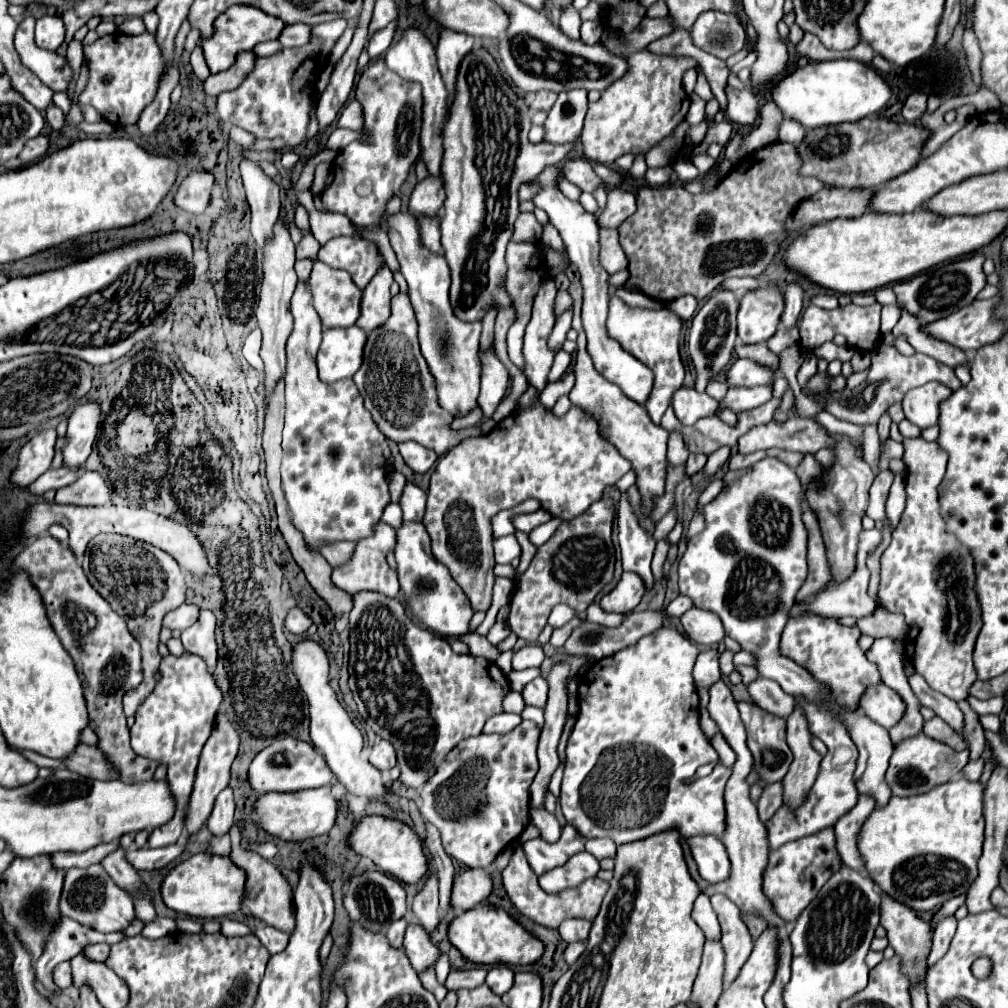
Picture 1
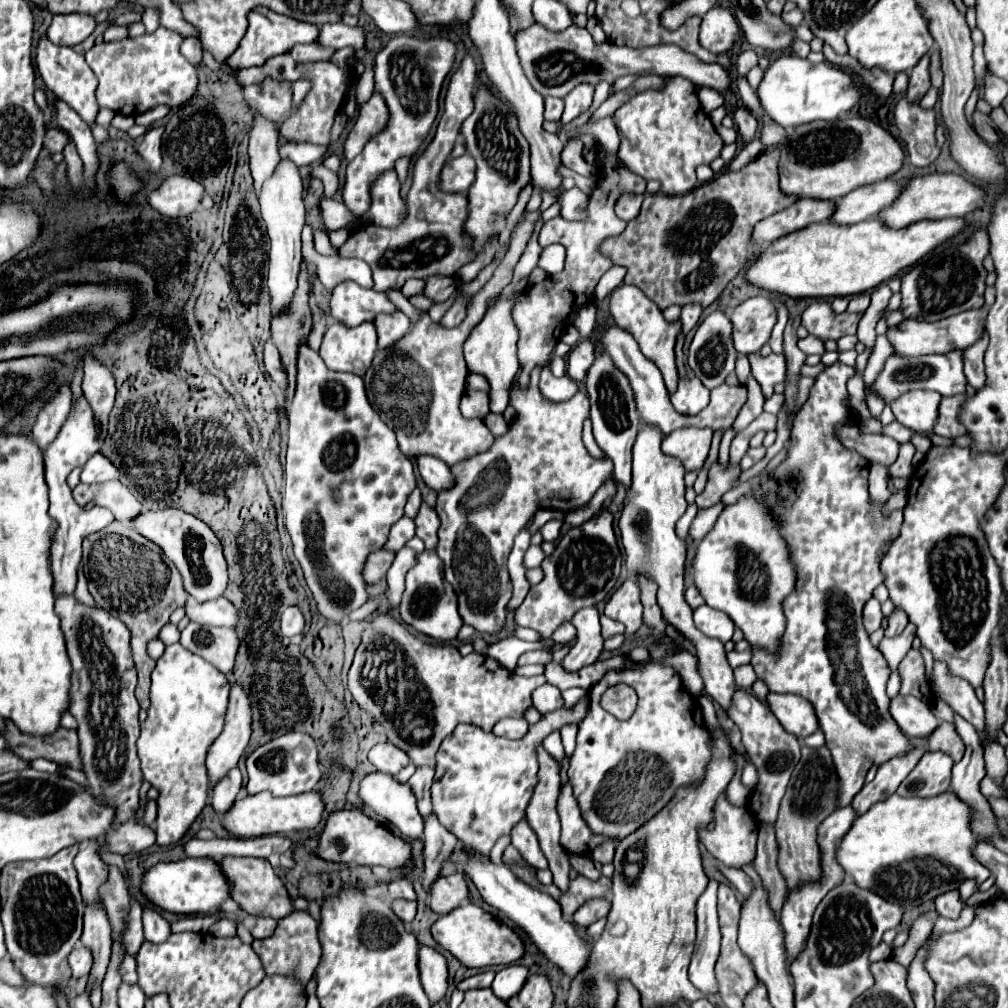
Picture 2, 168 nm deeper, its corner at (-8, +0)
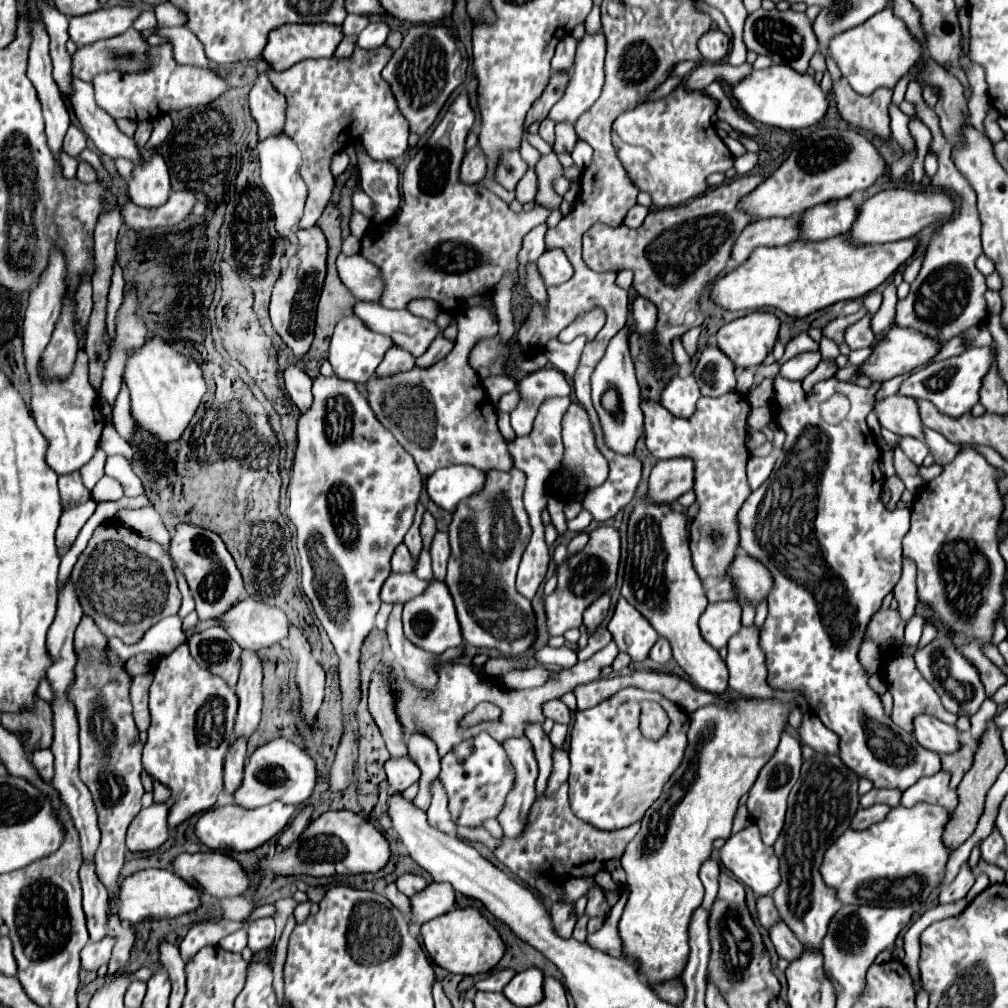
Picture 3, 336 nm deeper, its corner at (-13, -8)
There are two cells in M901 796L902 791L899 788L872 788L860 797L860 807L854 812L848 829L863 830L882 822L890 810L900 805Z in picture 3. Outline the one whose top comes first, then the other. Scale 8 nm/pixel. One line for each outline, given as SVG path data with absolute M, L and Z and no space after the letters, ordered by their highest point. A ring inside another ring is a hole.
M874 787L870 792L864 794L859 799L861 808L870 808L877 804L890 806L892 809L900 805L902 791L899 788L877 788Z
M877 804L870 806L870 808L857 809L849 823L848 829L850 830L863 830L872 824L882 822L887 817L888 812L892 810L890 806Z

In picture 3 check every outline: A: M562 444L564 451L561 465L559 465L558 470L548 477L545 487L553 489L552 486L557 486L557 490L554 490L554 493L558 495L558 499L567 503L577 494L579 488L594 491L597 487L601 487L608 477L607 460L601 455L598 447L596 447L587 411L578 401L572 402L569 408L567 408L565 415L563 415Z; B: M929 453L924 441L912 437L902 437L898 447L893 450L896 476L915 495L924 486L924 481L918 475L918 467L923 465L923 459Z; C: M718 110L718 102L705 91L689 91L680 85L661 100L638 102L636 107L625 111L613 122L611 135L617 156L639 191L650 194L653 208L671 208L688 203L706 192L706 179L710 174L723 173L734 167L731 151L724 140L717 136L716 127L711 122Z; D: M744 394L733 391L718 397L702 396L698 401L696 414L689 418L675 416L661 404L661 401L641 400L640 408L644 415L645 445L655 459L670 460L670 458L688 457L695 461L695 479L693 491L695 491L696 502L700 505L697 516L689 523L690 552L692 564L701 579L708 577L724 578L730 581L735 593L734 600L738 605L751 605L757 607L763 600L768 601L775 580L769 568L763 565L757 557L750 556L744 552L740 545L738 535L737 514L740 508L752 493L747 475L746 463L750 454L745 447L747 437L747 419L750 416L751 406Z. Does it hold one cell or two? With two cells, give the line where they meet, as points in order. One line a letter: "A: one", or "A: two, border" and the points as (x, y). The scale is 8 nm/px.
A: one
B: two, border (897, 447), (908, 457), (917, 467)
C: one
D: two, border (739, 546), (725, 570), (726, 576)

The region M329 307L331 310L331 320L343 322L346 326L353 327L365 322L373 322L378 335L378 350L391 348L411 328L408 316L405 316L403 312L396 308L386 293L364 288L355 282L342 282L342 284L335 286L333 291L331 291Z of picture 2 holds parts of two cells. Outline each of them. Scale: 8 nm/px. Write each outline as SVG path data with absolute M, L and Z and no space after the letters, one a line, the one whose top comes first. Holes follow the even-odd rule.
M350 281L335 286L331 291L329 307L331 320L343 322L350 327L374 322L381 314L391 315L399 311L386 293Z
M396 311L391 315L381 314L374 319L378 341L378 350L391 348L396 341L402 339L411 328L408 316L403 312Z

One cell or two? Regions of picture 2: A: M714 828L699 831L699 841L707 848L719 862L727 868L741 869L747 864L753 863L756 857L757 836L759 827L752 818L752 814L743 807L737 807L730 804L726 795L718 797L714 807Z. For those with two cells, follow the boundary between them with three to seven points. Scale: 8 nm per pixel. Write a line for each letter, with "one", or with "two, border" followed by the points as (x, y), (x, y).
A: one

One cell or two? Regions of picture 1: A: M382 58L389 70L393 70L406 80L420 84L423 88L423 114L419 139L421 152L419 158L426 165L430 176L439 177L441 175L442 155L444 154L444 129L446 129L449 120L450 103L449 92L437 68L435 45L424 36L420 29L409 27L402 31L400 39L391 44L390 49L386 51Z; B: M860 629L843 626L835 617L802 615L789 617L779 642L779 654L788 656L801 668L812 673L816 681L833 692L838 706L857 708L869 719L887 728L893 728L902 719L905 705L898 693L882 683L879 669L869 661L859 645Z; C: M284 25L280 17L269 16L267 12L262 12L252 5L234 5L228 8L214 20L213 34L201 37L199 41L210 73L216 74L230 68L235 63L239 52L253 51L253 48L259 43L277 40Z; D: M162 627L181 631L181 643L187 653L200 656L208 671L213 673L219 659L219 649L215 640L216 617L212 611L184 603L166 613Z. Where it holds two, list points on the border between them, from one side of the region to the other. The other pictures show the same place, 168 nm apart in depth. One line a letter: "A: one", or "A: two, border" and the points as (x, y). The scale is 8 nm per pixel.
A: one
B: two, border (881, 683), (872, 684), (859, 697), (859, 708)
C: one
D: two, border (199, 609), (195, 622), (181, 631)

